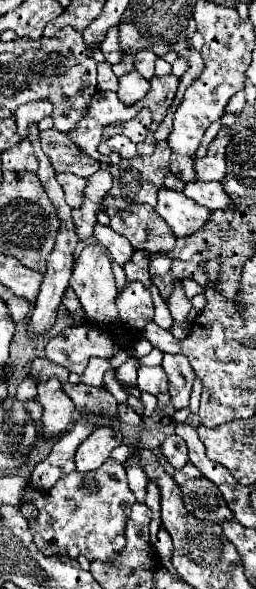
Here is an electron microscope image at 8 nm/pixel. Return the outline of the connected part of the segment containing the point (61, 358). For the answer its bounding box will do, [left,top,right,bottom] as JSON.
[44,325,116,373]

